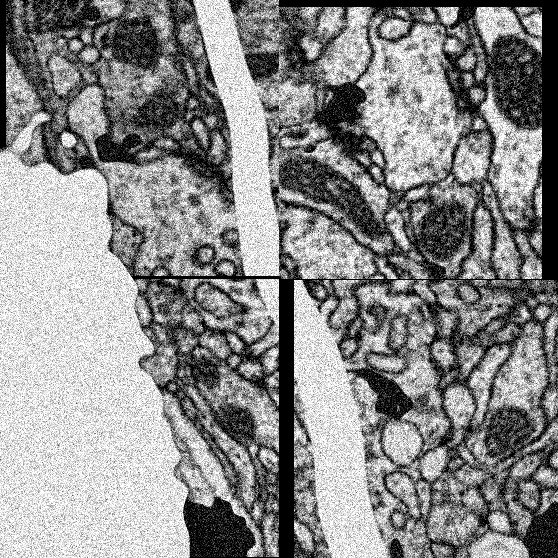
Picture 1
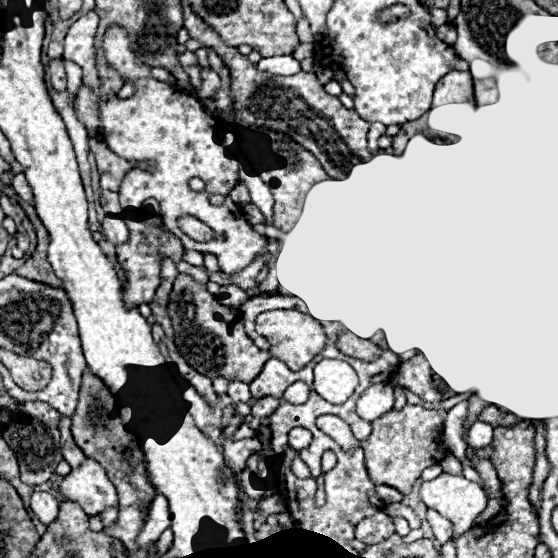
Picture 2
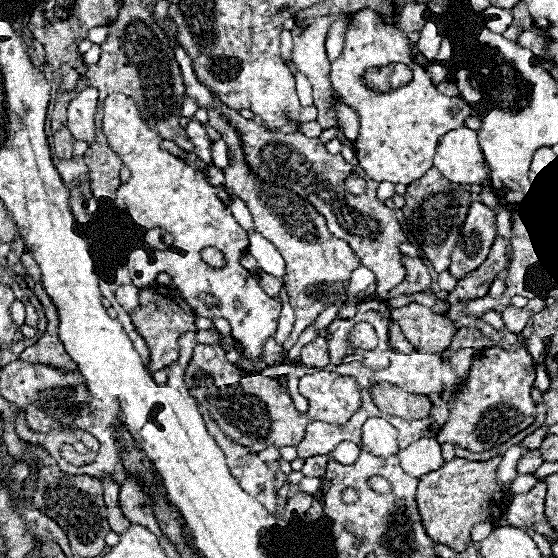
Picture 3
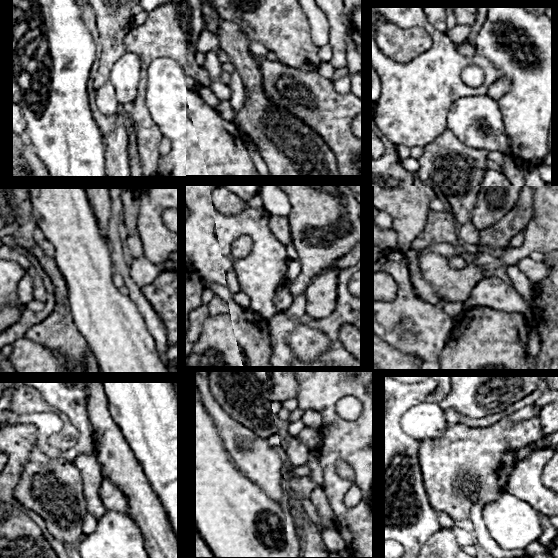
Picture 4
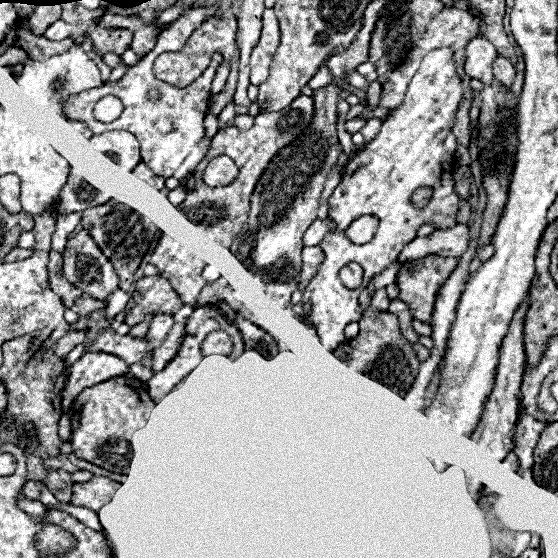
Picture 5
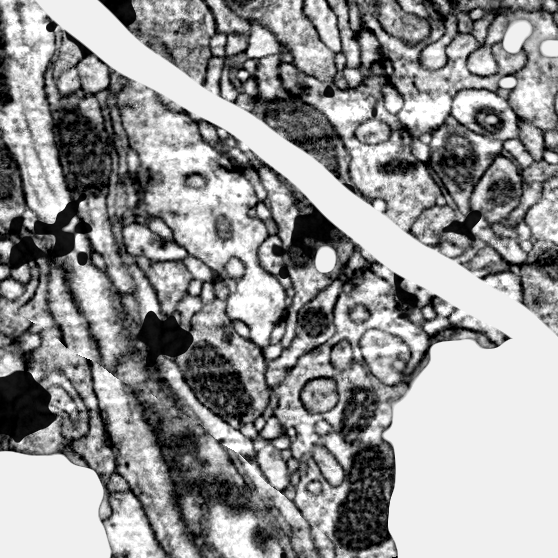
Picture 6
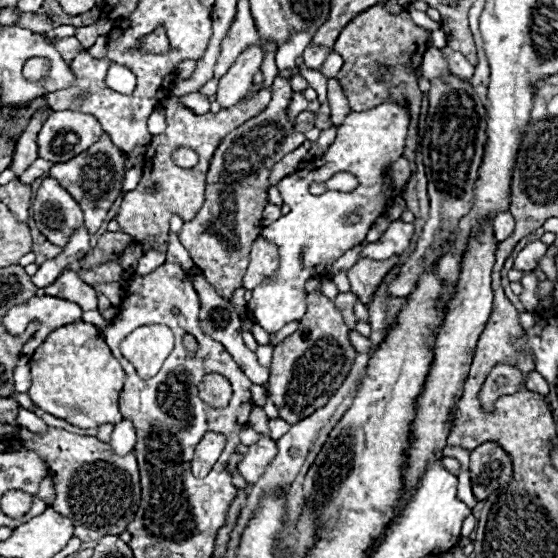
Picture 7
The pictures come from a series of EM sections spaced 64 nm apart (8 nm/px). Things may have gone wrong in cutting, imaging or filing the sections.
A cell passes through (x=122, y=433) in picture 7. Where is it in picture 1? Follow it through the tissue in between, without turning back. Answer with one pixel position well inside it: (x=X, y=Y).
(x=433, y=466)

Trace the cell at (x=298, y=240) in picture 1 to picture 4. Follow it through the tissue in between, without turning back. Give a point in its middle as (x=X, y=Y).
(x=324, y=223)

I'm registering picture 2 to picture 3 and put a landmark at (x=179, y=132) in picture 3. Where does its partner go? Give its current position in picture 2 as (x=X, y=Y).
(x=177, y=60)

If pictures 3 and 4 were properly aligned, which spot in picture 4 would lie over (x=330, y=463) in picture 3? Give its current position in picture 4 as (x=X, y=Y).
(x=327, y=418)

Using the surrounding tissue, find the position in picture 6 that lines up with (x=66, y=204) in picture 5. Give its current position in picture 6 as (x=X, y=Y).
(x=511, y=131)

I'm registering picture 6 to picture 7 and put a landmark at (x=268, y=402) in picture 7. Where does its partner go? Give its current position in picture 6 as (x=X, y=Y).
(x=266, y=406)

